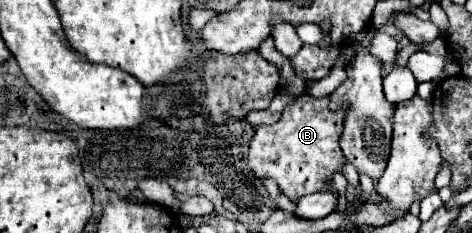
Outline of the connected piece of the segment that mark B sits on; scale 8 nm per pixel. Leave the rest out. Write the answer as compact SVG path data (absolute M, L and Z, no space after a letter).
M301 95L293 105L285 107L275 125L259 125L255 129L255 137L249 145L249 167L259 179L273 177L281 191L293 201L315 191L333 191L327 183L335 171L341 171L345 161L339 147L343 117L345 109L337 113L329 111L329 97L315 99Z

